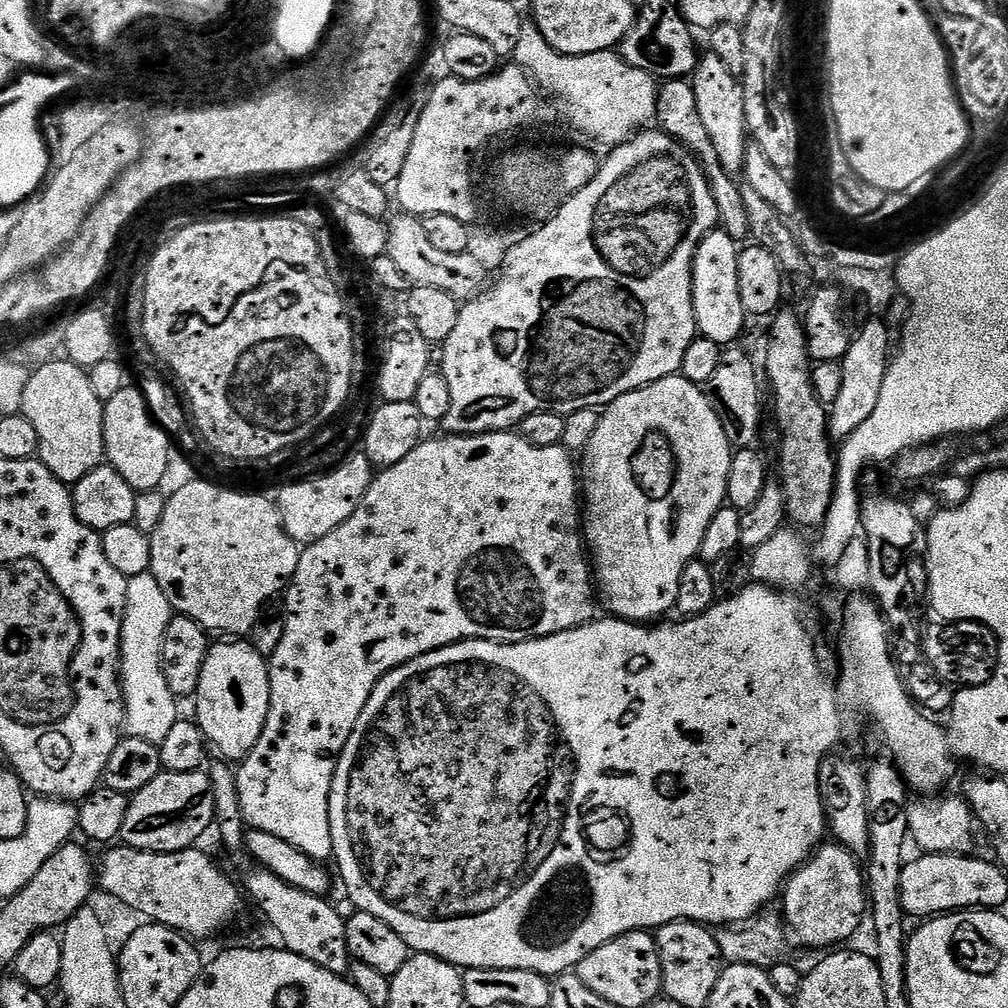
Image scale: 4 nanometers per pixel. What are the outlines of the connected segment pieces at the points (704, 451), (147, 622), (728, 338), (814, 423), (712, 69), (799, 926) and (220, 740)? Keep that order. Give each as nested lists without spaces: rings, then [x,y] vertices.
[[[682,374],[667,376],[644,388],[622,394],[622,398],[618,398],[600,412],[598,430],[594,430],[594,438],[590,438],[583,457],[585,460],[584,468],[582,464],[582,476],[588,481],[585,484],[583,481],[582,484],[582,535],[590,553],[595,583],[602,593],[603,603],[604,600],[608,603],[608,608],[612,611],[609,613],[613,617],[633,622],[656,622],[667,617],[664,615],[668,611],[671,613],[675,609],[682,570],[691,560],[699,557],[702,538],[706,534],[706,526],[710,526],[710,518],[714,518],[716,511],[725,507],[733,451],[732,443],[726,438],[726,430],[722,430],[722,422],[708,400],[707,391],[701,385],[687,380]]]
[[[151,571],[131,577],[128,581],[128,597],[124,611],[124,625],[120,639],[120,674],[124,686],[127,735],[137,736],[159,746],[170,734],[170,726],[178,719],[178,698],[166,686],[166,674],[162,674],[162,638],[166,638],[166,626],[170,626],[174,613],[162,586],[158,586]]]
[[[723,230],[711,232],[711,234],[700,243],[696,251],[696,257],[692,263],[692,301],[694,302],[694,318],[696,319],[697,333],[703,339],[714,342],[721,346],[732,346],[744,332],[744,320],[746,313],[742,306],[742,294],[738,294],[738,258],[741,249],[736,248],[737,241]]]
[[[783,312],[771,321],[772,337],[768,340],[768,376],[772,379],[772,400],[776,403],[776,424],[780,427],[778,480],[784,486],[787,519],[791,523],[793,520],[794,523],[801,524],[796,525],[801,529],[819,529],[828,517],[836,489],[838,456],[828,430],[829,409],[820,400],[816,384],[812,380],[808,335],[804,333],[799,315]]]
[[[711,54],[699,57],[690,83],[694,98],[698,101],[698,115],[702,117],[702,126],[706,126],[706,134],[710,134],[714,150],[718,150],[718,162],[731,176],[739,177],[744,170],[750,143],[743,83],[726,68],[722,58]]]
[[[835,842],[828,843],[825,843],[823,846],[817,848],[812,859],[809,860],[808,863],[806,864],[801,864],[800,867],[797,868],[796,871],[793,872],[792,875],[788,877],[782,889],[782,901],[784,900],[784,908],[782,907],[782,916],[783,919],[786,921],[787,927],[791,929],[791,931],[792,928],[794,931],[796,931],[797,938],[800,939],[801,942],[804,943],[806,947],[824,948],[823,950],[835,949],[837,946],[843,945],[840,944],[843,942],[843,940],[850,939],[851,936],[854,935],[855,932],[859,930],[860,923],[862,923],[863,920],[865,923],[866,913],[869,911],[870,908],[870,901],[866,891],[866,876],[865,873],[862,871],[861,861],[858,859],[857,856],[855,856],[853,852],[848,851],[847,848]]]
[[[216,642],[209,647],[206,662],[202,665],[202,678],[198,678],[198,690],[194,697],[196,713],[194,719],[204,732],[204,738],[213,749],[221,752],[228,762],[243,761],[254,750],[270,710],[270,678],[268,677],[268,660],[248,642]]]

